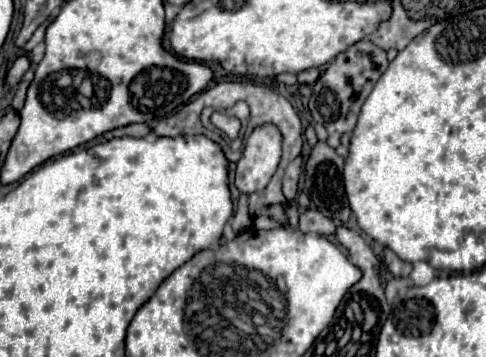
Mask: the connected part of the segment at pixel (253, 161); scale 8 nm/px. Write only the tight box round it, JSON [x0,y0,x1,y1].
[236,124,280,194]

